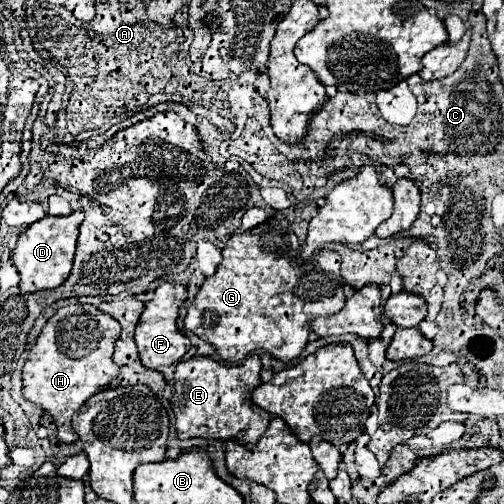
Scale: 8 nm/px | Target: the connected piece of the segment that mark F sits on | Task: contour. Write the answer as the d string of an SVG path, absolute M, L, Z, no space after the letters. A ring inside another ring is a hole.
M163 283L155 289L153 299L145 305L145 311L135 327L135 343L139 347L139 359L145 367L161 371L167 365L175 365L181 361L181 357L191 349L189 337L185 337L177 329L177 315L179 307L187 299L187 287L181 283Z

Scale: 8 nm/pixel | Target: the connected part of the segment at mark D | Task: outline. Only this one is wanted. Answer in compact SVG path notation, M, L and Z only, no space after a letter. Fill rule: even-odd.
M75 211L69 217L43 217L33 223L23 235L17 239L17 247L13 251L13 263L21 275L19 289L21 293L33 293L41 289L53 289L65 283L73 267L73 255L77 247L77 235L81 225L81 213Z

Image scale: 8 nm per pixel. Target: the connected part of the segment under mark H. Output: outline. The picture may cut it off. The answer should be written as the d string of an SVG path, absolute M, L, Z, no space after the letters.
M85 303L61 307L43 327L29 359L23 367L23 395L51 413L59 439L75 443L77 433L71 429L71 417L95 393L103 391L117 375L113 363L113 347L119 339L121 325L101 309Z

